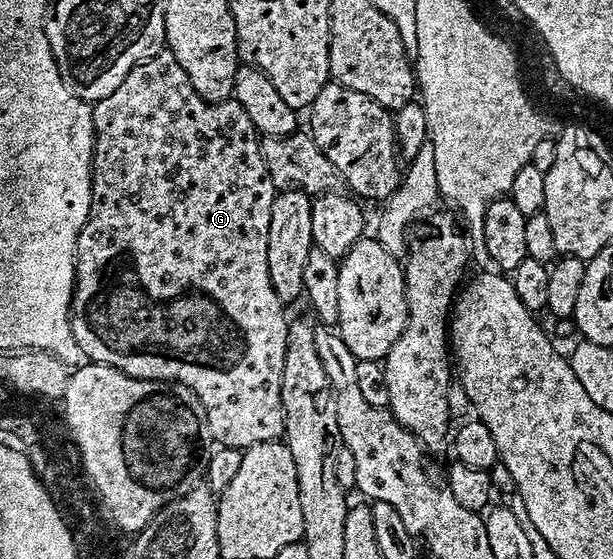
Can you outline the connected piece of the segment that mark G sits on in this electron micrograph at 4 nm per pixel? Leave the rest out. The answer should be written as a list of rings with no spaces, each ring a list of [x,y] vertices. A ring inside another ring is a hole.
[[[159,48],[156,55],[152,55],[148,60],[141,61],[128,75],[124,75],[124,83],[112,91],[112,95],[104,95],[104,99],[93,102],[94,111],[94,157],[90,161],[90,210],[88,219],[78,236],[78,246],[74,256],[74,300],[70,306],[70,330],[80,347],[82,357],[99,365],[110,365],[114,369],[119,369],[121,373],[127,373],[129,377],[136,379],[148,379],[149,381],[172,381],[190,390],[202,406],[204,418],[204,429],[208,434],[215,437],[218,445],[227,445],[233,449],[247,450],[252,445],[259,445],[265,441],[279,440],[286,431],[286,416],[282,410],[282,376],[284,375],[284,355],[286,354],[286,331],[288,328],[287,310],[284,308],[282,300],[272,289],[272,279],[268,279],[268,219],[272,219],[272,199],[276,192],[274,180],[270,178],[270,173],[266,170],[266,164],[262,158],[262,150],[257,140],[253,141],[250,136],[255,136],[256,130],[253,123],[248,119],[244,107],[233,99],[220,102],[205,101],[192,87],[184,67],[176,63],[176,55],[168,48]]]

